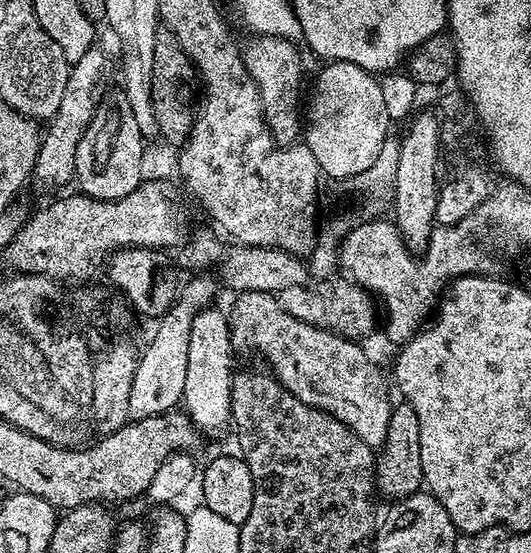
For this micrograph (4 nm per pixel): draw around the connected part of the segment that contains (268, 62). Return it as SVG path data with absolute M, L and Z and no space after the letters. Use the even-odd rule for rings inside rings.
M261 34L243 47L244 63L260 93L264 118L272 129L274 140L282 146L293 145L302 134L302 102L300 106L300 85L304 82L304 66L296 51L296 42L286 38L275 38Z

